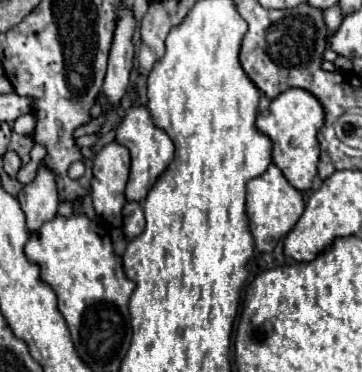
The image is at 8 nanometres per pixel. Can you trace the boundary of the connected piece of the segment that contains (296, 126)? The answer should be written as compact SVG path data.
M292 87L272 99L270 109L258 115L256 125L262 133L270 135L270 139L274 141L272 159L274 159L274 165L284 173L284 177L298 191L310 189L312 179L316 177L316 167L318 167L318 157L320 157L320 143L316 135L320 127L324 125L322 103L306 89Z

